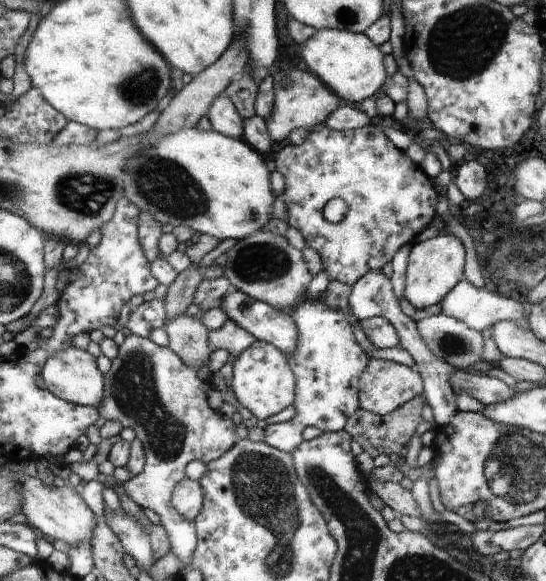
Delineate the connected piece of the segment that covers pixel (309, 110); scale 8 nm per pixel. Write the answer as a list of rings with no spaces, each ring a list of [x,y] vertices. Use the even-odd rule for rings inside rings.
[[[284,69],[276,71],[274,76],[275,105],[271,117],[265,120],[268,133],[272,137],[272,143],[276,146],[290,137],[290,134],[298,128],[310,129],[314,125],[324,123],[329,115],[332,115],[340,101],[335,93],[332,93],[320,78],[309,69]]]

